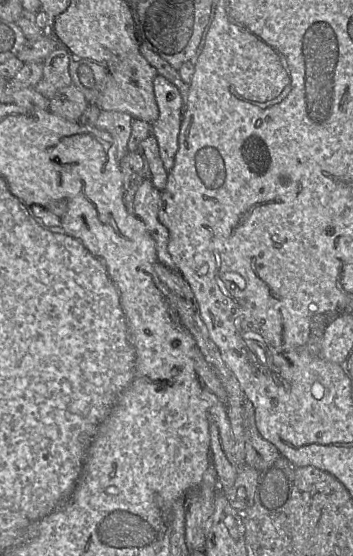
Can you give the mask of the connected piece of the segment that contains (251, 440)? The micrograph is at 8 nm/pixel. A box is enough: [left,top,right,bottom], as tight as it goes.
[243,396,281,471]

